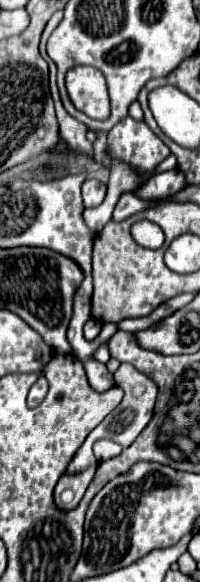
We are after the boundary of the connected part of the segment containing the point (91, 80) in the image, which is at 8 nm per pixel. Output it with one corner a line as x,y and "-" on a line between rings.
75,67
67,73
67,91
73,105
93,119
107,119
110,99
105,87
105,77
95,67

